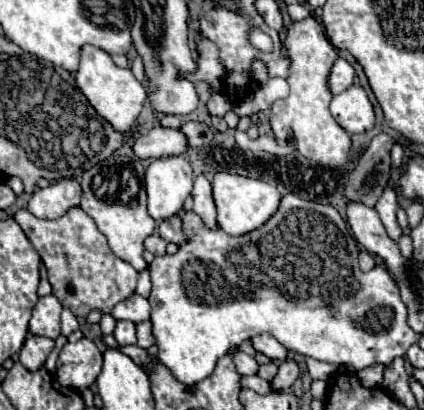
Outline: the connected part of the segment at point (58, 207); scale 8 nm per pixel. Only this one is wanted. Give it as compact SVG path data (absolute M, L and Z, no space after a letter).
M61 180L47 188L39 188L31 194L27 210L45 220L61 218L71 206L77 206L81 198L81 186L75 180Z

